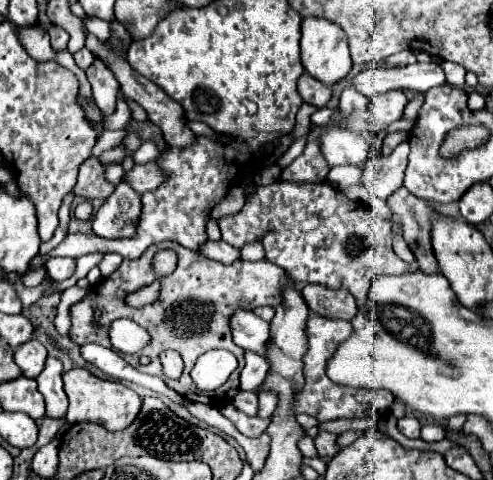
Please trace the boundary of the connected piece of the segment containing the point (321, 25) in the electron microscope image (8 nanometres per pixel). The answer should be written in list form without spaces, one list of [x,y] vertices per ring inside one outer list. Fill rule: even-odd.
[[[320,17],[302,19],[300,49],[302,49],[302,65],[304,65],[304,69],[314,79],[318,79],[318,81],[322,81],[326,85],[334,85],[336,81],[346,77],[350,73],[350,69],[352,69],[352,59],[350,59],[350,53],[348,53],[346,33],[336,23],[332,23],[328,19],[320,19]]]

